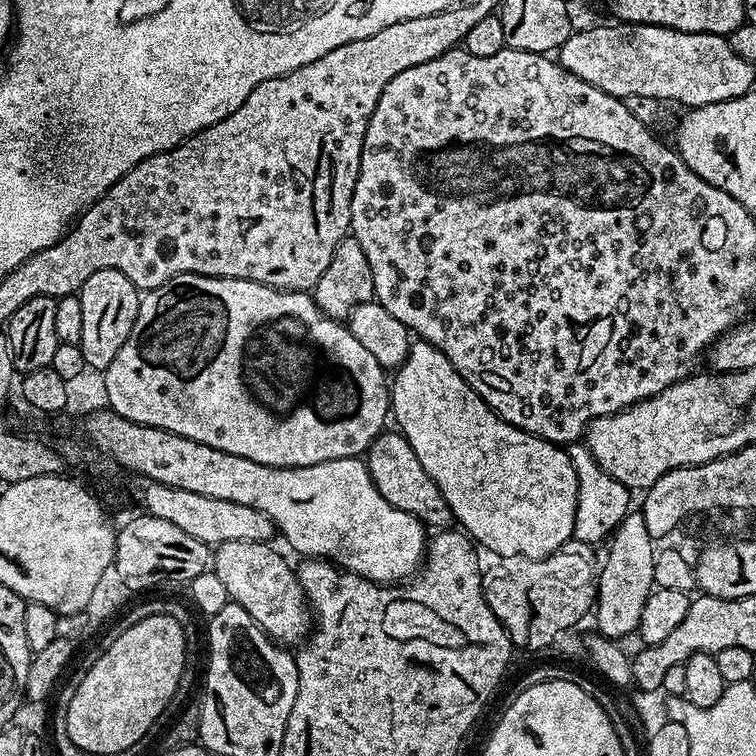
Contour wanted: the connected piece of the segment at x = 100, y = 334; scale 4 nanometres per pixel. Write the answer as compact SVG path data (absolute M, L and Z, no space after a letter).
M111 268L90 274L78 295L82 302L82 338L79 343L82 358L89 369L103 370L118 358L118 350L122 350L126 338L130 338L130 330L134 330L138 318L142 292L130 278L126 278L126 274Z

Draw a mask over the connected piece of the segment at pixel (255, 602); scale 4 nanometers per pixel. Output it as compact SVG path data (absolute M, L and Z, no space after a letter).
M224 540L215 545L210 556L211 567L222 578L222 583L226 586L226 594L231 603L242 606L254 622L273 640L284 646L299 645L301 641L309 635L314 624L314 617L310 611L308 597L302 590L300 580L296 576L296 568L288 565L278 553L272 549L271 543L263 540Z

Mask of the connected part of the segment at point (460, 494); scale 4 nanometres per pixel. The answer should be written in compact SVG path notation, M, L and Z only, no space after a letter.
M413 339L408 357L395 369L390 380L390 412L395 427L410 442L422 470L434 478L442 498L452 511L453 521L481 549L497 552L497 557L525 556L544 560L573 539L574 518L578 506L578 478L567 451L541 436L515 428L506 422L454 370L450 358L430 342Z

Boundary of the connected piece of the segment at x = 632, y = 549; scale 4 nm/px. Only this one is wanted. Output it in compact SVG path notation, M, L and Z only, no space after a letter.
M632 510L625 516L615 532L610 537L607 545L608 557L598 572L598 583L596 585L596 603L594 607L594 617L599 635L609 638L621 638L637 631L642 618L642 606L646 606L646 598L652 592L655 585L654 568L657 553L652 550L654 541L651 534L646 530L643 511Z

